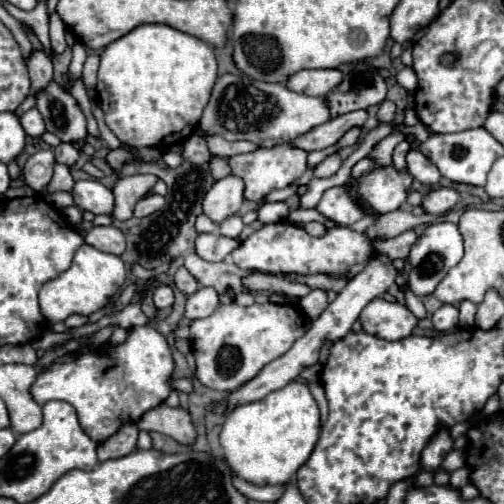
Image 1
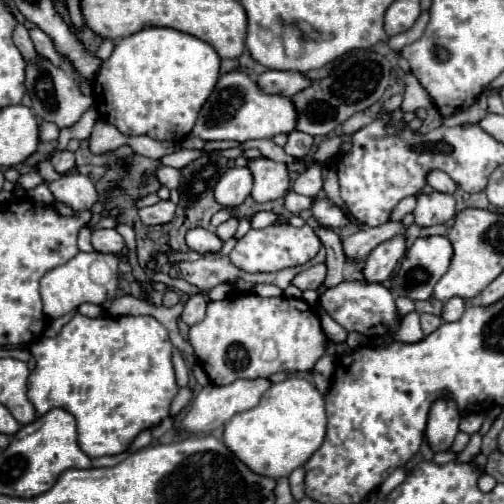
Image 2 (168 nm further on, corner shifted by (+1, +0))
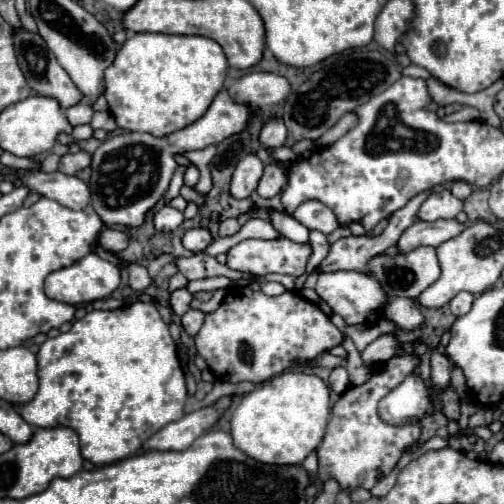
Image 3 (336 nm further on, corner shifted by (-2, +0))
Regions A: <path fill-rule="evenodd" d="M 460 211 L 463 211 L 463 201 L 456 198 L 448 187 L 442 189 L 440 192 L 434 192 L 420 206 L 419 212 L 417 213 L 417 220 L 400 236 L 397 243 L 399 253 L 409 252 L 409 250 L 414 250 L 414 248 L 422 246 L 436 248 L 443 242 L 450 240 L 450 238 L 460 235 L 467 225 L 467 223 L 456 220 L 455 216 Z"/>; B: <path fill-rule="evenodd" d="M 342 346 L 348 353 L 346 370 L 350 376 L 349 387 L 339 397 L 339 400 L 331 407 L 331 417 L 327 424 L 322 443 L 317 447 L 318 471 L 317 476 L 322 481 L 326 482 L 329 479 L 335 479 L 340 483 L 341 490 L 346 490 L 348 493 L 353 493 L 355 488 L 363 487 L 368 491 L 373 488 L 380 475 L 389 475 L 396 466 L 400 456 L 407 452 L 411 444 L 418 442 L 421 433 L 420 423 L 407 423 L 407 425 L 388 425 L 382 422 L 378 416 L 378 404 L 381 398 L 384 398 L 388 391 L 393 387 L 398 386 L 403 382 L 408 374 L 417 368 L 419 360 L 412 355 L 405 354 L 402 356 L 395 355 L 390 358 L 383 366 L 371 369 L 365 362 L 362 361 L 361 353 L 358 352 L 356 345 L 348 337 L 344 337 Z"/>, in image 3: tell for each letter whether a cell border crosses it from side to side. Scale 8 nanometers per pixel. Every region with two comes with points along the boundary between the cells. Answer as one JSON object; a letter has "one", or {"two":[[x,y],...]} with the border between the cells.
{"A":{"two":[[454,218],[440,218],[433,221],[417,219]]},"B":{"two":[[373,369],[370,377],[363,384],[350,385]]}}

